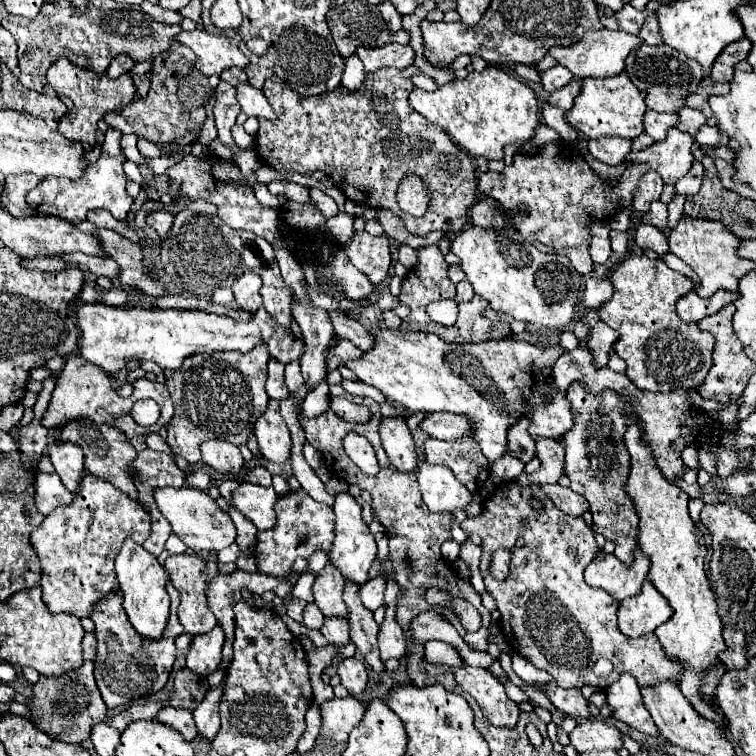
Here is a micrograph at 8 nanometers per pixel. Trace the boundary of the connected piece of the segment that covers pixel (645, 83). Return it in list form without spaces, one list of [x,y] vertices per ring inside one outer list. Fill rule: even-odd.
[[[640,45],[632,57],[626,61],[626,73],[630,75],[630,81],[646,93],[646,105],[648,109],[662,111],[662,113],[676,113],[686,105],[686,97],[694,93],[704,79],[704,71],[700,65],[696,65],[694,59],[686,57],[684,53],[668,47],[668,45]]]

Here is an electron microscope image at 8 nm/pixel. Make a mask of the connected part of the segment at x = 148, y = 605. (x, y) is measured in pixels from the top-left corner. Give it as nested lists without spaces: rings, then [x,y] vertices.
[[[128,539],[128,541],[124,541],[124,547],[116,557],[116,577],[118,577],[118,585],[124,593],[122,607],[128,615],[128,621],[136,629],[136,633],[142,635],[144,639],[154,639],[154,641],[160,639],[162,631],[166,627],[168,609],[170,609],[170,597],[166,593],[166,581],[168,581],[166,569],[144,547],[140,547],[132,539]]]

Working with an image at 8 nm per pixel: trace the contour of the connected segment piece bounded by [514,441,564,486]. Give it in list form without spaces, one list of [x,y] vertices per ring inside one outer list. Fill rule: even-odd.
[[[538,441],[536,455],[542,461],[542,467],[532,474],[522,472],[514,481],[524,486],[558,483],[564,475],[564,445],[560,441]]]

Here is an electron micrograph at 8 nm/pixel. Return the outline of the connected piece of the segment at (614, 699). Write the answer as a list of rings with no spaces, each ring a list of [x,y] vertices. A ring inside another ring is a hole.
[[[624,673],[614,685],[608,687],[606,697],[608,697],[608,707],[612,709],[612,717],[616,721],[622,721],[650,737],[658,737],[660,731],[652,721],[650,713],[646,711],[640,687],[636,685],[636,679],[632,675]]]

